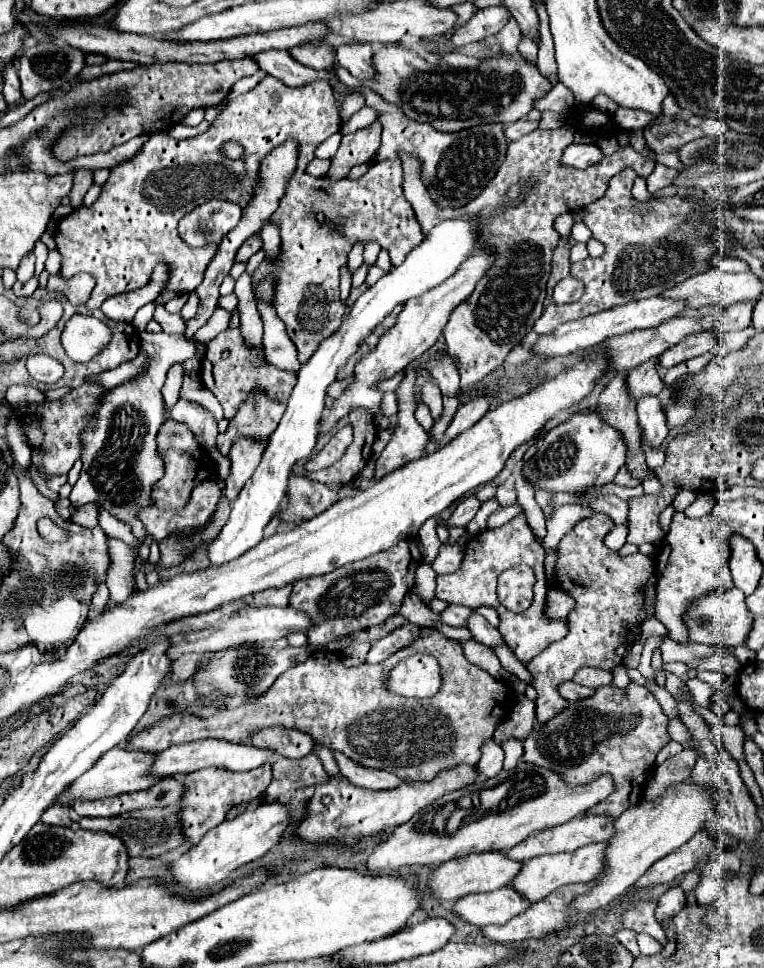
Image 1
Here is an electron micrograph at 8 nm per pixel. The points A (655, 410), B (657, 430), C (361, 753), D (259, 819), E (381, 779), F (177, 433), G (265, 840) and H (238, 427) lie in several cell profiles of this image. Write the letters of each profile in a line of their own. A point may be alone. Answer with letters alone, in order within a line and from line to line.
A B
C
D G
E
F
H

